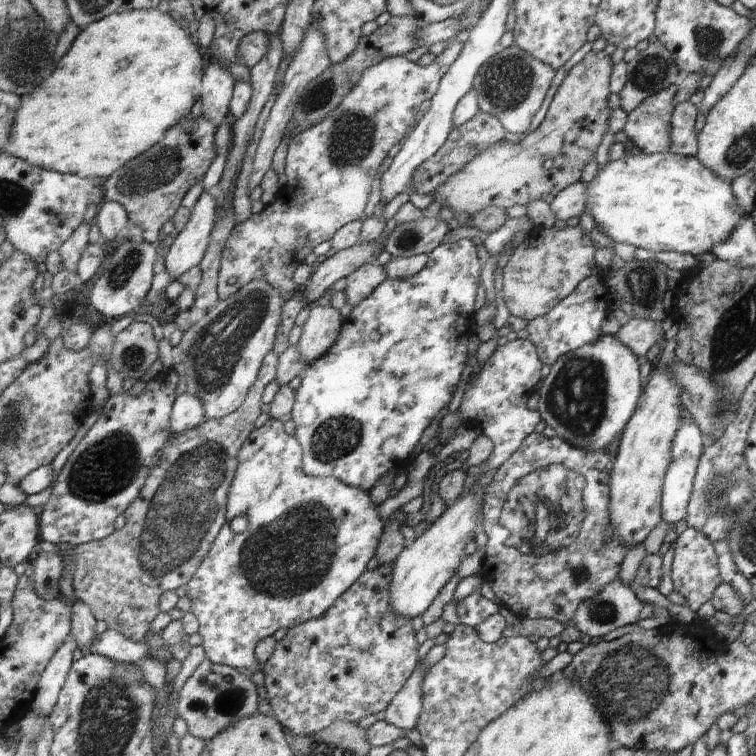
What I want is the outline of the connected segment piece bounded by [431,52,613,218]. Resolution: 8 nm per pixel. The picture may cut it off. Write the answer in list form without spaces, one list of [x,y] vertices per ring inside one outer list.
[[[587,52],[585,58],[577,62],[559,84],[541,124],[533,132],[525,134],[517,144],[503,140],[475,154],[459,172],[451,174],[435,188],[431,194],[433,208],[441,210],[447,206],[455,214],[463,212],[471,218],[491,206],[507,210],[515,204],[551,204],[555,194],[579,182],[583,166],[595,158],[595,150],[609,128],[611,108],[607,108],[607,98],[611,94],[611,72],[611,56],[605,52]]]

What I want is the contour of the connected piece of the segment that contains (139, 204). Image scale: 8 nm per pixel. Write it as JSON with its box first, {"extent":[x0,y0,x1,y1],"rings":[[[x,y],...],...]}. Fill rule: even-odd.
{"extent":[101,112,219,248],"rings":[[[201,112],[195,114],[195,118],[187,120],[183,126],[173,128],[167,132],[165,140],[145,152],[143,156],[131,160],[123,168],[119,168],[109,180],[101,182],[105,190],[107,202],[119,202],[127,208],[131,224],[137,224],[143,228],[143,238],[159,248],[159,242],[163,238],[163,224],[167,220],[173,220],[175,210],[179,210],[185,194],[193,184],[203,180],[207,170],[211,168],[213,160],[219,150],[215,150],[215,132],[217,124],[211,120],[205,120]]]}

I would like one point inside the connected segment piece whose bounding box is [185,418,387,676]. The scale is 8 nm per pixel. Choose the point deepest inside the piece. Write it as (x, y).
(309, 540)

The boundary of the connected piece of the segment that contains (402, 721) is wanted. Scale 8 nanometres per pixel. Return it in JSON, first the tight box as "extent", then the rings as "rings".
{"extent":[385,664,427,734],"rings":[[[419,664],[419,668],[415,670],[415,674],[407,680],[407,686],[403,688],[403,692],[399,692],[399,696],[395,696],[395,702],[391,704],[391,708],[385,712],[385,720],[415,734],[415,728],[421,720],[423,714],[423,684],[427,678],[427,664]]]}

